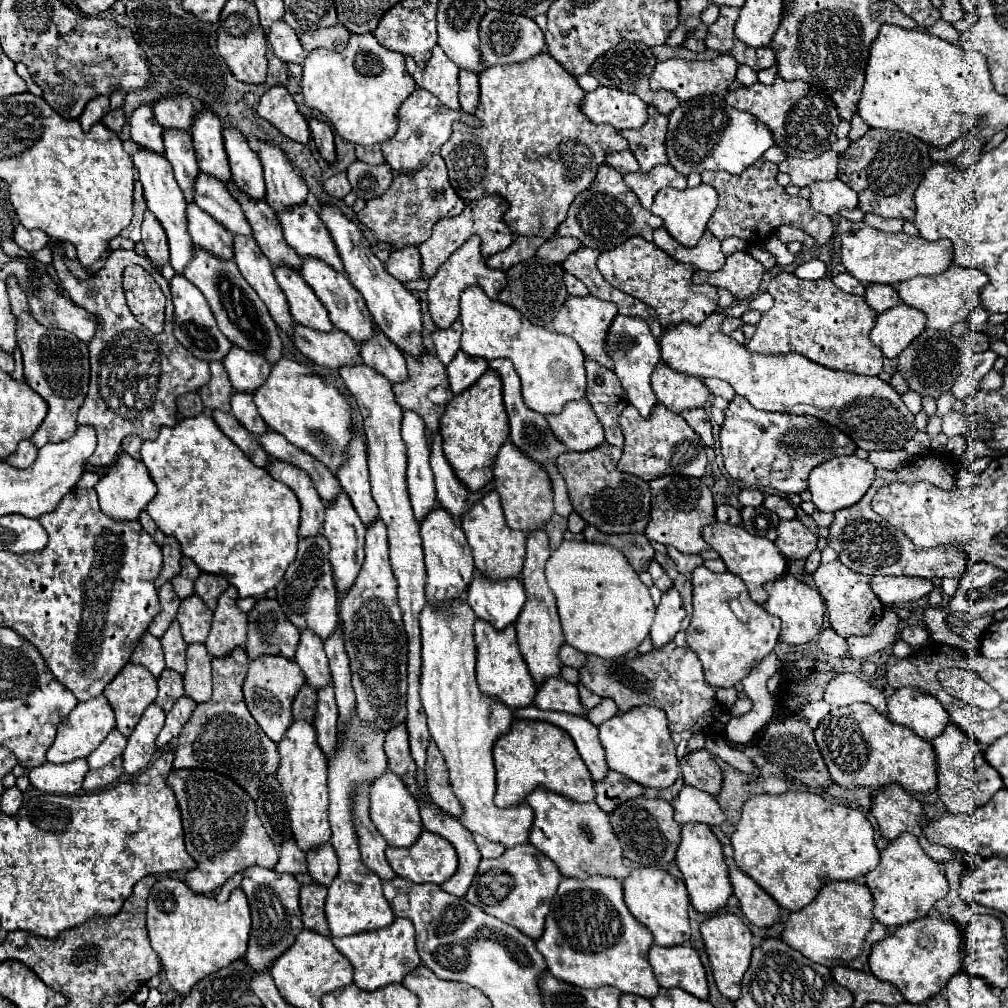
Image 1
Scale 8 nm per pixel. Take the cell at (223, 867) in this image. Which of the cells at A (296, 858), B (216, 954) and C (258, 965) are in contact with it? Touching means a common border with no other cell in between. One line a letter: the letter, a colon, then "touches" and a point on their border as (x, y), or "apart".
A: touches (278, 858)
B: touches (194, 890)
C: touches (258, 865)

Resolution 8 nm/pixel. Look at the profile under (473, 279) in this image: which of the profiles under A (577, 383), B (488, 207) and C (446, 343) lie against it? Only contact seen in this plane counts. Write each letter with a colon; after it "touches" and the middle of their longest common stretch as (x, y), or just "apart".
A: touches (465, 289)
B: touches (460, 247)
C: touches (447, 327)

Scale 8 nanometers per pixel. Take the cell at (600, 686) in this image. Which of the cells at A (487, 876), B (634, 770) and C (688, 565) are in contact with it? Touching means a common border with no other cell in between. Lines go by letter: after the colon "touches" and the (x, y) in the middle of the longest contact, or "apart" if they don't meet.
A: apart
B: touches (653, 706)
C: apart

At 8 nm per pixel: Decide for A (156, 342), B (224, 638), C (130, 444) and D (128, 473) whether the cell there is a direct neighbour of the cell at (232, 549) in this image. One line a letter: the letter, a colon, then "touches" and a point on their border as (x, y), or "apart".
A: touches (160, 430)
B: touches (236, 589)
C: touches (139, 449)
D: touches (151, 480)

